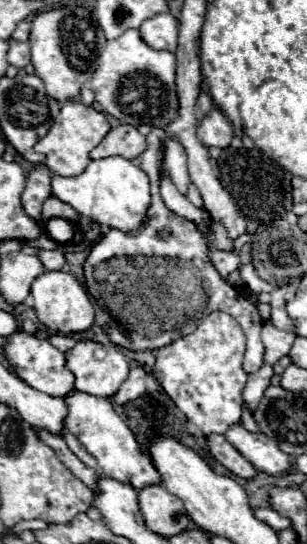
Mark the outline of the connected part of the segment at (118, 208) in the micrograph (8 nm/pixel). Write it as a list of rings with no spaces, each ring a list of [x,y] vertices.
[[[107,157],[99,161],[91,161],[89,167],[75,177],[53,177],[53,195],[63,203],[69,203],[79,215],[99,223],[101,227],[121,229],[121,231],[137,231],[151,205],[149,193],[149,177],[137,165],[123,157]]]

